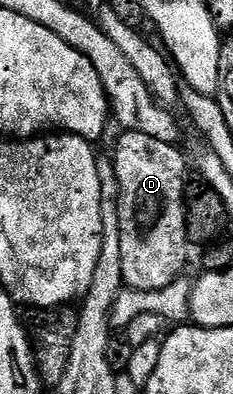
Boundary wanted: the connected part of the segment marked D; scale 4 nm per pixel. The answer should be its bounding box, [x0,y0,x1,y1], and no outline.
[112,131,192,292]

